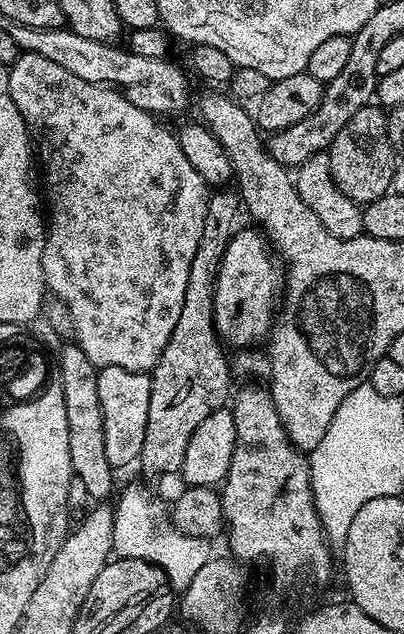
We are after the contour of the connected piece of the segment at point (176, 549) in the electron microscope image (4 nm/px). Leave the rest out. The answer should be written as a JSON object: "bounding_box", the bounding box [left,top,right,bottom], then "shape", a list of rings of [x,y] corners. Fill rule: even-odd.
{"bounding_box":[112,484,213,592],"shape":[[[131,484],[123,489],[120,489],[117,499],[117,504],[114,505],[114,526],[113,526],[113,542],[114,548],[112,553],[118,558],[133,558],[144,559],[156,566],[162,568],[167,579],[170,580],[172,589],[177,592],[182,592],[189,586],[194,575],[198,573],[202,565],[206,564],[213,556],[211,544],[204,538],[189,536],[187,533],[181,532],[179,529],[171,525],[169,520],[169,508],[159,500],[151,498],[141,487]]]}

